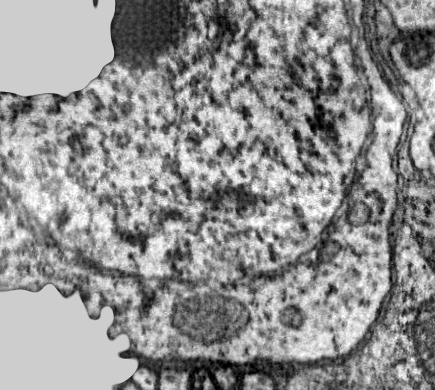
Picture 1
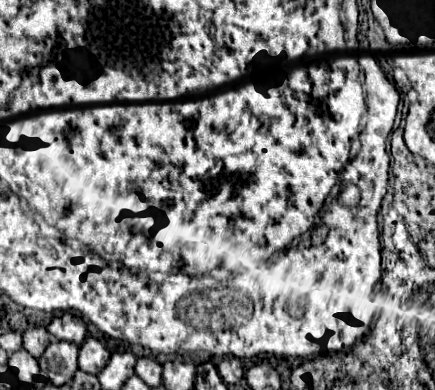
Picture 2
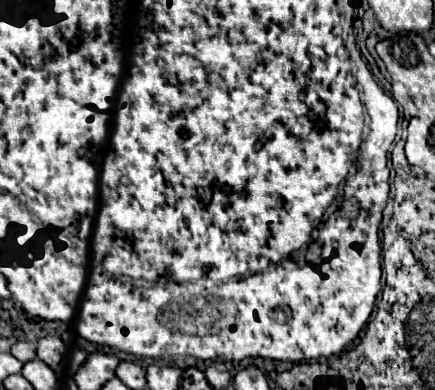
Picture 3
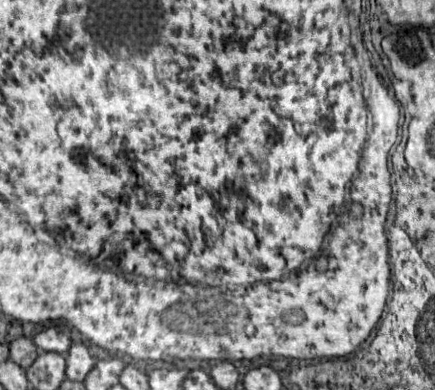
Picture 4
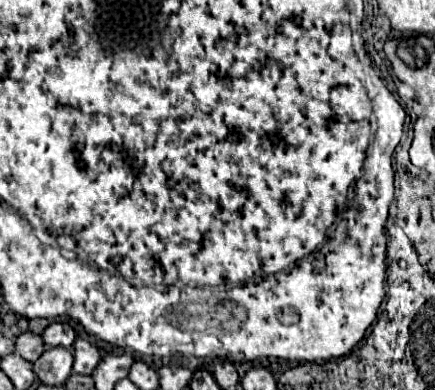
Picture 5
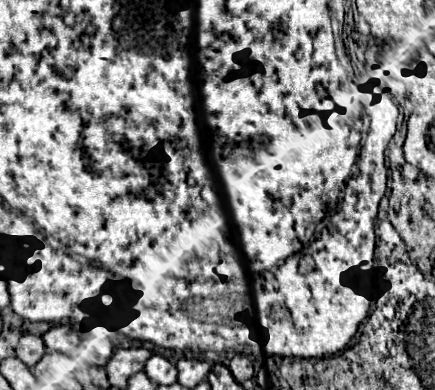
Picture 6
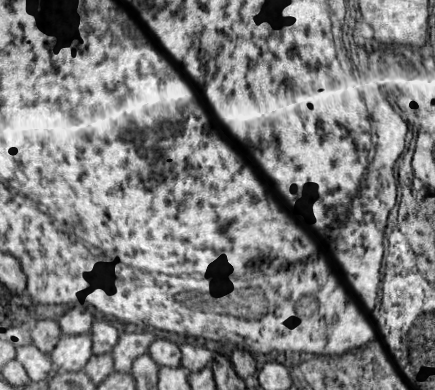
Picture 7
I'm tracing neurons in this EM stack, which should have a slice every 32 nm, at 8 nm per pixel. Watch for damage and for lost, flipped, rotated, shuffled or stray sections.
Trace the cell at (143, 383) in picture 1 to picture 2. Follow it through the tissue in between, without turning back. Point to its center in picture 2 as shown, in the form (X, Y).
(151, 373)

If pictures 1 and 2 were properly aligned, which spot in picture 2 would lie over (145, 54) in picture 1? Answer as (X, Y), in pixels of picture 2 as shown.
(138, 66)

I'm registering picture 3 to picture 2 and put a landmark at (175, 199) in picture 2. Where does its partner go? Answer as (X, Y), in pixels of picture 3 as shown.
(170, 206)

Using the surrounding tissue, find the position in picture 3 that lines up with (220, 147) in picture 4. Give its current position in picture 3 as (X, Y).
(207, 147)

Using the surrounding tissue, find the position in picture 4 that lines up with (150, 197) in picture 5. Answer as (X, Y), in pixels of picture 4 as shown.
(153, 195)

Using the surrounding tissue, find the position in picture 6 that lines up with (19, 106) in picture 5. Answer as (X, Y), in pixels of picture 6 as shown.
(23, 110)

